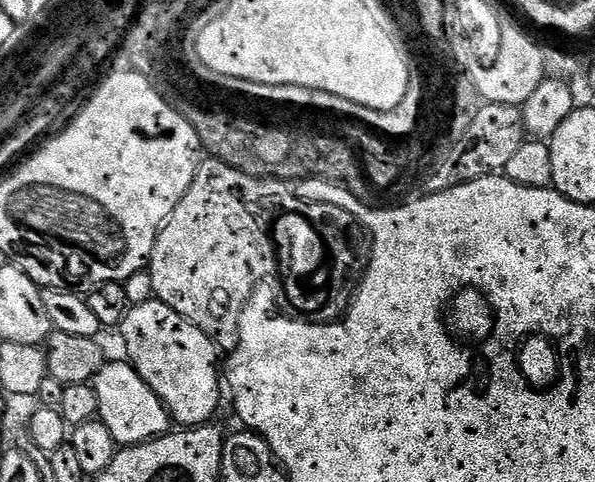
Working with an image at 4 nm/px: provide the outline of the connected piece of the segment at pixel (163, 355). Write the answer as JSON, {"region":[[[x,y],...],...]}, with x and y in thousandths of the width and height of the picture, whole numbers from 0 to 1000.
{"region":[[[259,618],[213,641],[203,691],[213,712],[212,745],[244,784],[244,793],[271,826],[296,882],[309,890],[356,878],[368,846],[368,788],[371,797],[370,724],[318,660],[297,651],[291,635]]]}

